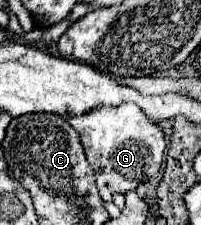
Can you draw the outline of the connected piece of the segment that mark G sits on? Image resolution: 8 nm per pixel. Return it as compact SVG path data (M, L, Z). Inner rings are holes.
M121 104L114 109L96 107L86 115L68 119L68 123L80 133L88 163L96 173L96 187L104 201L110 201L114 193L136 189L140 183L148 181L160 171L166 147L164 133L134 104Z

